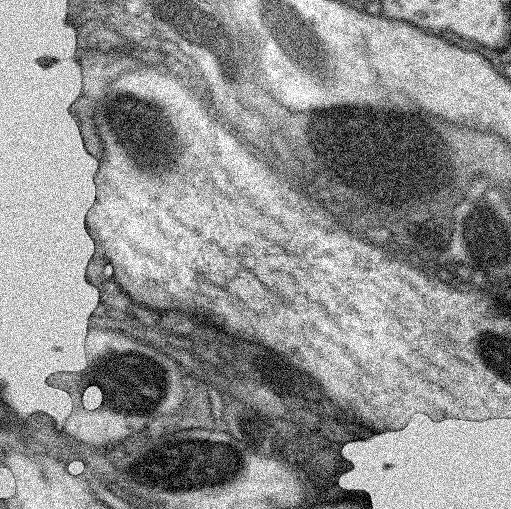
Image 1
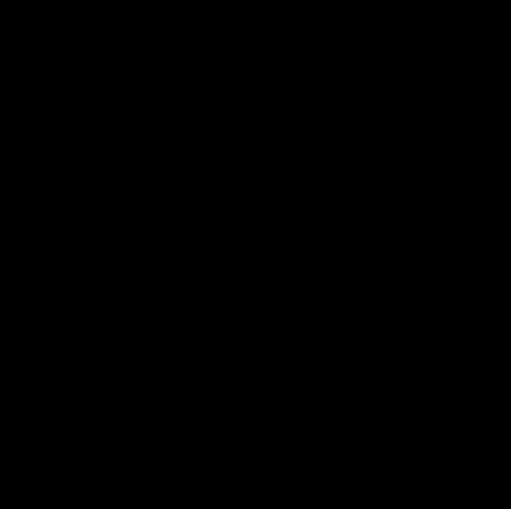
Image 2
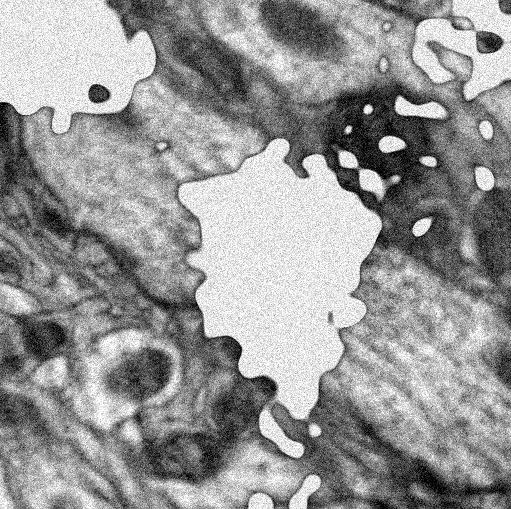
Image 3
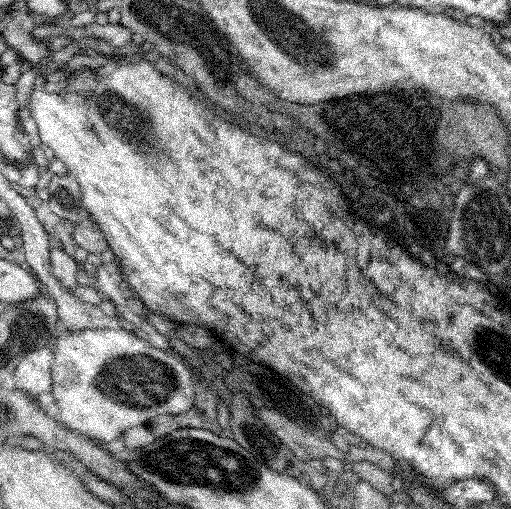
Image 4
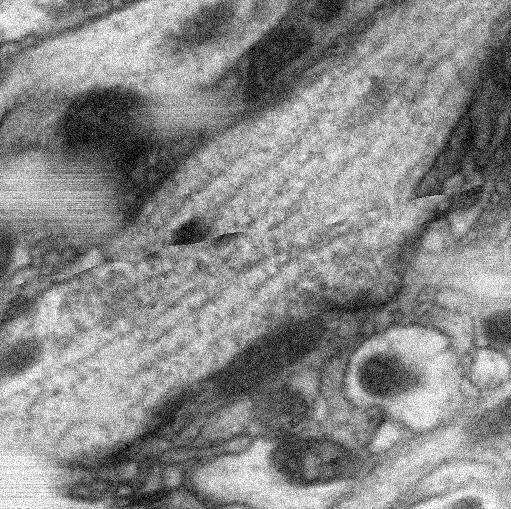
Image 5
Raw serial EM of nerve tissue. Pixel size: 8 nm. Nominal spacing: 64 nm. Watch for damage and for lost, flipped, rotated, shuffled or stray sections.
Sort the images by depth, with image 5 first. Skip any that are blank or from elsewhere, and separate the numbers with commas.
5, 3, 4, 1

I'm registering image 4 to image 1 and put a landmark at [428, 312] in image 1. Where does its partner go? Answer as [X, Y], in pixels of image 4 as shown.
[426, 311]

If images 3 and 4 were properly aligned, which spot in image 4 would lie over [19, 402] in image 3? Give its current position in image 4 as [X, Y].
[5, 405]

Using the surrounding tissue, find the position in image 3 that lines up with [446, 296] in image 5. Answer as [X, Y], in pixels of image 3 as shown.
[96, 304]

